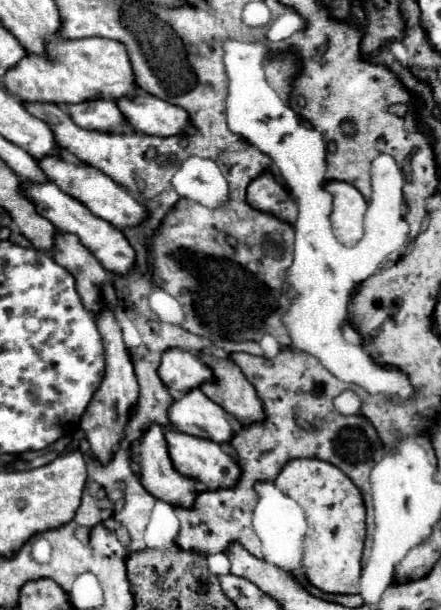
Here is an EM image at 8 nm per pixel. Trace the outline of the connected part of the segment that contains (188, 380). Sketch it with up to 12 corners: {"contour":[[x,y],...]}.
{"contour":[[167,350],[159,376],[171,394],[187,394],[215,374],[195,352]]}

